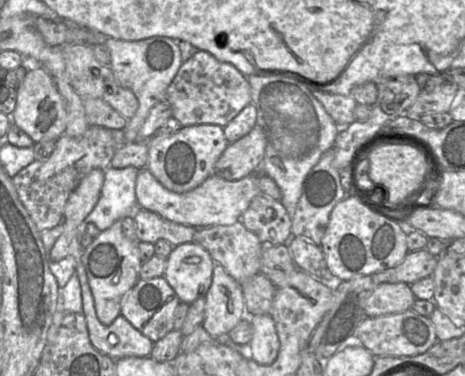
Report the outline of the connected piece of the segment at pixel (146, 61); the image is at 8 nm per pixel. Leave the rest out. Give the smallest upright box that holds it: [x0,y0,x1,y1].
[105,37,182,143]

